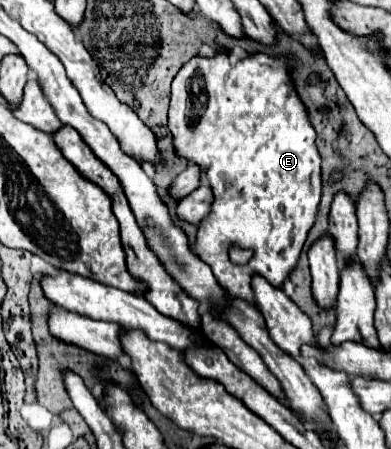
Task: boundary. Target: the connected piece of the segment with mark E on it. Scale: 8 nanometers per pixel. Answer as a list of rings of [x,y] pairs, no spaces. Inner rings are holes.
[[[219,49],[219,55],[211,57],[211,59],[191,59],[189,63],[183,65],[183,69],[177,73],[177,77],[173,79],[171,85],[171,107],[169,107],[169,131],[173,135],[173,149],[179,157],[199,165],[201,169],[201,183],[207,183],[213,191],[213,203],[211,203],[211,211],[207,213],[207,217],[203,219],[203,223],[199,223],[197,229],[197,237],[195,237],[195,245],[193,251],[195,255],[199,255],[199,259],[203,259],[211,269],[213,275],[217,279],[217,283],[227,291],[227,295],[231,299],[243,299],[251,305],[255,305],[255,297],[253,297],[253,289],[251,289],[251,279],[253,275],[261,275],[265,277],[273,287],[283,287],[283,283],[289,279],[289,275],[293,273],[293,269],[297,267],[301,249],[307,241],[307,235],[315,223],[317,217],[317,205],[321,199],[321,159],[315,147],[315,129],[311,127],[309,119],[307,119],[307,111],[301,103],[301,99],[295,93],[295,87],[289,79],[287,73],[287,59],[277,59],[277,57],[269,57],[265,53],[257,53],[253,57],[247,57],[243,61],[239,61],[235,67],[231,67],[229,63],[229,55],[227,51]],[[231,245],[241,247],[241,249],[253,249],[255,255],[247,265],[233,265],[229,261],[229,249]]]

